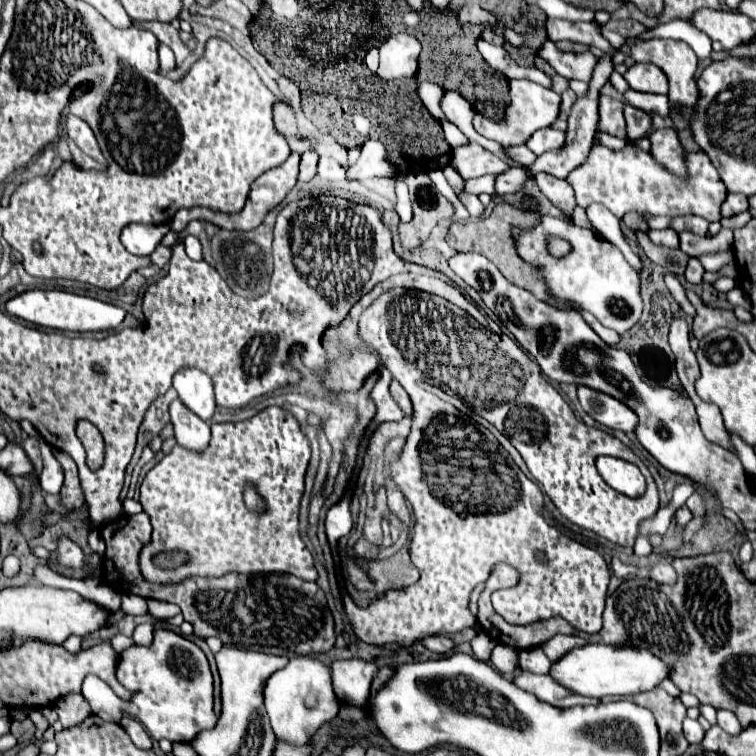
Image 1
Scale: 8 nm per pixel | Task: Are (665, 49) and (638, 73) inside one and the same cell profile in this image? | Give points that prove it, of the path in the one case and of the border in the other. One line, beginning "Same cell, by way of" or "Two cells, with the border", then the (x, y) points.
Two cells, with the border (631, 62), (655, 64), (655, 66), (661, 68), (661, 70), (663, 70), (663, 72), (667, 75), (669, 85), (668, 95)

